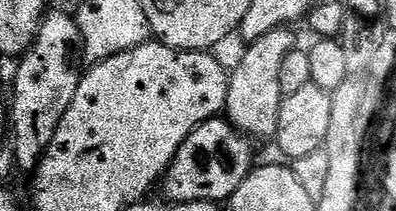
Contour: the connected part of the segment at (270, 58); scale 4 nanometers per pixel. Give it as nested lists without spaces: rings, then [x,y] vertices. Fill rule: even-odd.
[[[286,27],[264,33],[264,37],[249,44],[244,61],[235,71],[229,72],[230,84],[224,115],[235,131],[251,140],[273,140],[277,136],[280,105],[284,98],[280,89],[280,65],[284,65],[284,57],[294,50],[294,38],[295,32]]]

